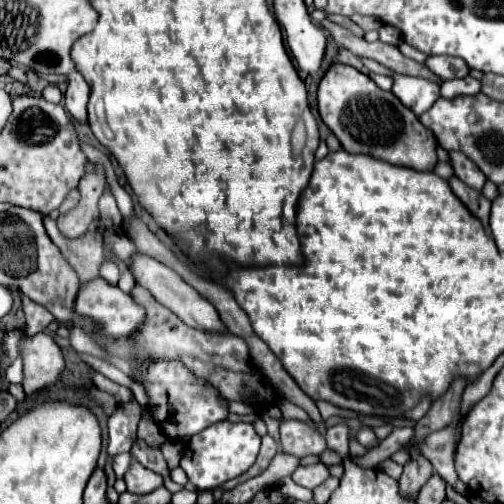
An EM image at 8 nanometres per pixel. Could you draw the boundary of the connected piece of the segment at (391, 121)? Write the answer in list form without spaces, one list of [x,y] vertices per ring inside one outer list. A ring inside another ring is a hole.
[[[336,63],[322,77],[318,87],[318,111],[348,153],[370,155],[416,171],[432,171],[438,163],[434,133],[426,129],[400,99],[390,91],[382,91],[368,75],[350,65]]]

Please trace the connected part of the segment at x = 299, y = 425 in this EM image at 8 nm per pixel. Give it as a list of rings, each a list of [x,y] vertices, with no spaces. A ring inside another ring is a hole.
[[[286,419],[280,423],[280,443],[286,453],[296,457],[320,455],[326,449],[324,437],[310,425],[296,419]]]

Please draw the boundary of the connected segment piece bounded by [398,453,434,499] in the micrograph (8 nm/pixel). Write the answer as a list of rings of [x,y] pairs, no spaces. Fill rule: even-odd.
[[[410,453],[412,461],[408,465],[404,465],[404,473],[398,479],[400,483],[400,495],[406,499],[416,497],[416,493],[422,489],[422,485],[432,477],[432,465],[418,453]]]

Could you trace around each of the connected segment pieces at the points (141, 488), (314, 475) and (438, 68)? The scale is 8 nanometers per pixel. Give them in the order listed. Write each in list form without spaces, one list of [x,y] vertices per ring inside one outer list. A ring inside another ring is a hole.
[[[130,457],[130,467],[124,475],[124,481],[128,485],[128,491],[136,493],[136,495],[152,493],[154,489],[158,489],[162,485],[162,477],[150,469],[146,469],[140,461],[136,461],[136,457]]]
[[[312,463],[312,465],[300,465],[294,473],[292,479],[308,489],[316,489],[318,485],[322,485],[326,479],[330,477],[330,471],[324,463]]]
[[[432,55],[424,63],[434,75],[440,77],[440,81],[460,79],[466,77],[470,67],[460,57],[448,57],[448,55]]]

